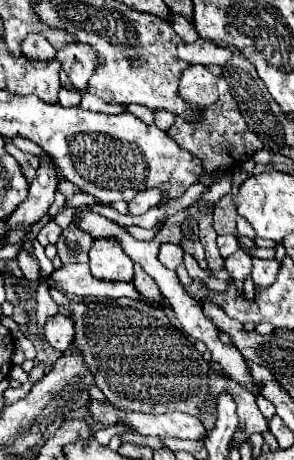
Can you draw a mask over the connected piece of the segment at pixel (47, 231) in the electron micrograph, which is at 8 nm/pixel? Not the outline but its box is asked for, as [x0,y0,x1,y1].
[36,220,60,246]

